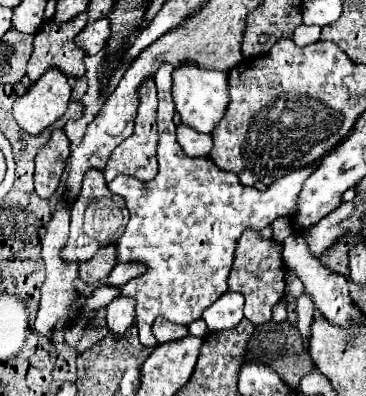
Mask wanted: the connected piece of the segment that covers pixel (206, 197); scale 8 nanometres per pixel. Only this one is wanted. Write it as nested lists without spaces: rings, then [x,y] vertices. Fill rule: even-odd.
[[[164,63],[160,71],[156,73],[156,89],[158,89],[158,163],[160,171],[152,181],[138,181],[134,177],[116,177],[112,183],[108,183],[110,191],[118,193],[128,211],[130,221],[126,225],[126,231],[122,233],[120,241],[116,241],[118,261],[140,261],[148,267],[148,271],[126,285],[121,287],[119,296],[130,297],[138,301],[136,305],[136,321],[138,321],[138,335],[140,341],[148,347],[154,347],[154,333],[152,323],[156,317],[164,317],[172,323],[188,325],[196,319],[200,319],[202,311],[212,305],[220,295],[228,291],[228,273],[232,269],[234,261],[234,249],[240,239],[240,235],[248,227],[268,227],[274,219],[286,217],[290,219],[296,215],[298,209],[298,195],[302,191],[304,181],[314,173],[314,169],[320,165],[322,157],[316,163],[310,163],[308,167],[302,167],[298,171],[292,171],[278,179],[276,183],[268,185],[266,191],[258,191],[254,187],[246,187],[240,183],[236,173],[228,173],[218,169],[212,159],[208,157],[188,157],[182,147],[176,141],[176,125],[172,123],[174,117],[174,101],[172,101],[172,71],[174,67],[170,63]]]

